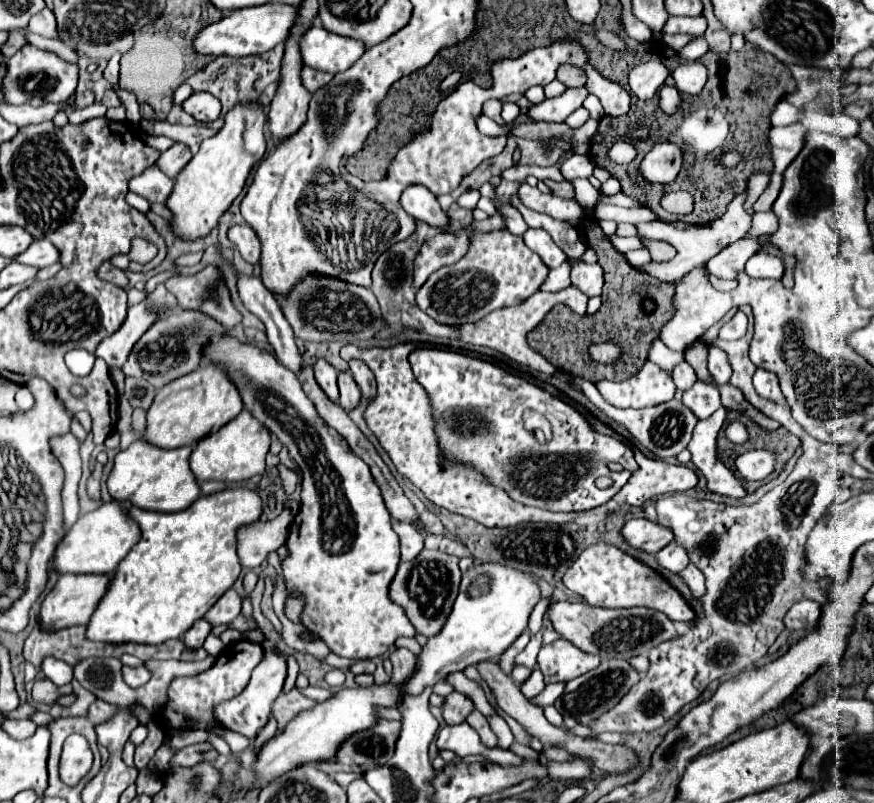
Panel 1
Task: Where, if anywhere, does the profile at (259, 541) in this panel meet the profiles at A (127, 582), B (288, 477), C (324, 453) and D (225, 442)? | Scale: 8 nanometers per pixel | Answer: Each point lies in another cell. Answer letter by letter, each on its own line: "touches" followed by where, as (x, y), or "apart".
A: touches (237, 542)
B: apart
C: touches (288, 530)
D: apart

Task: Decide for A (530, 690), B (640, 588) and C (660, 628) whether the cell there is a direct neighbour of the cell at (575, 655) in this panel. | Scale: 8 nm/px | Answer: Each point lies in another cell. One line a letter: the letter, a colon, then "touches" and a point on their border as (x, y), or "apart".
A: touches (542, 674)
B: apart
C: touches (579, 648)

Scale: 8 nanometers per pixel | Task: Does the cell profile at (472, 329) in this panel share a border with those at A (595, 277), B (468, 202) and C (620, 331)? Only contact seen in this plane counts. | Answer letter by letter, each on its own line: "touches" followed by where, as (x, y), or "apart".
A: touches (580, 290)
B: apart
C: touches (537, 351)

